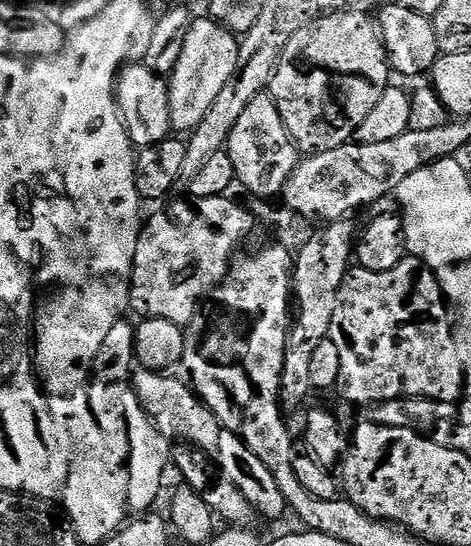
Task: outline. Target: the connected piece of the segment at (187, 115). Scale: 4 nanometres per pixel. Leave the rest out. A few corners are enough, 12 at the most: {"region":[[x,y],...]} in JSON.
{"region":[[191,22],[168,76],[172,128],[189,133],[236,73],[239,42]]}

